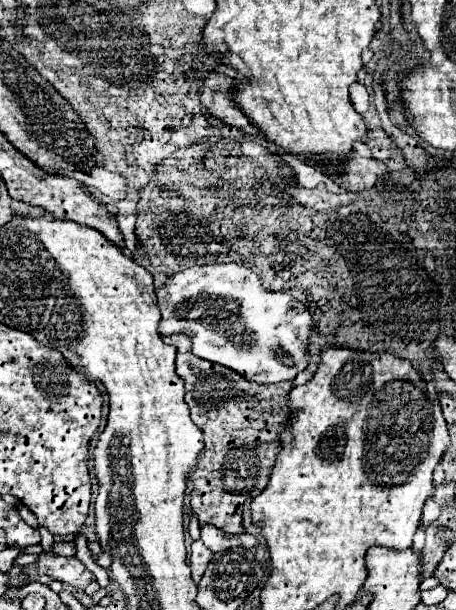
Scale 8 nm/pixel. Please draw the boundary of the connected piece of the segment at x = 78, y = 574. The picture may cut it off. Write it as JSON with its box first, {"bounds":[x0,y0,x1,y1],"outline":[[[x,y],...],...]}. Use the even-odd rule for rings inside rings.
{"bounds":[23,552,95,590],"outline":[[[41,552],[39,558],[25,566],[23,576],[33,576],[33,574],[47,574],[51,576],[51,580],[59,580],[63,584],[69,584],[77,590],[85,590],[89,582],[95,580],[95,576],[87,570],[87,566],[77,560],[77,558],[63,558],[51,552]]]}

